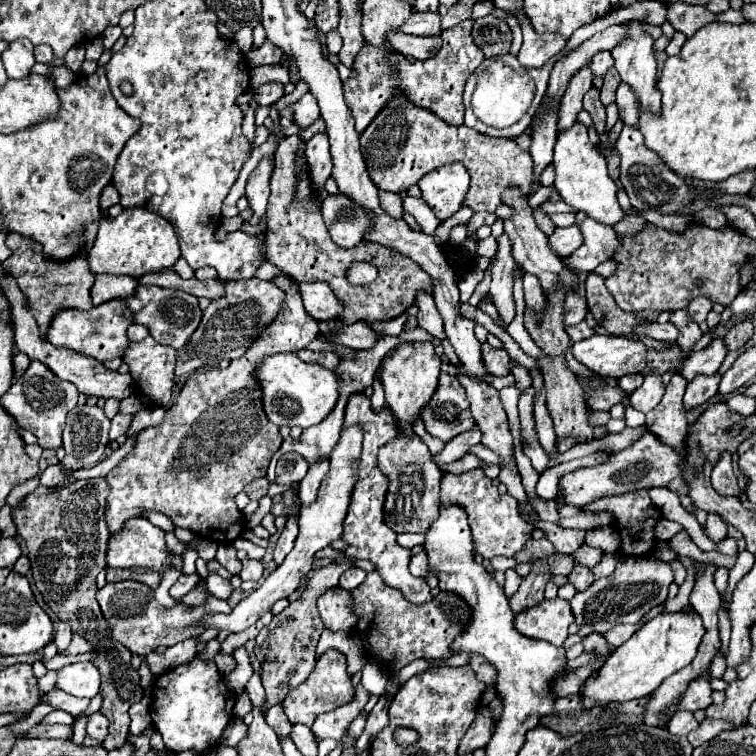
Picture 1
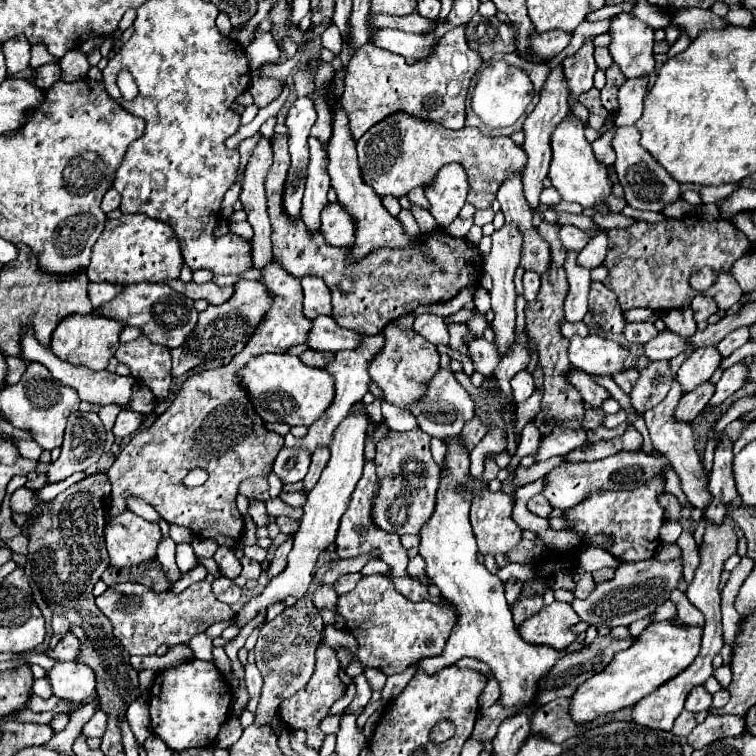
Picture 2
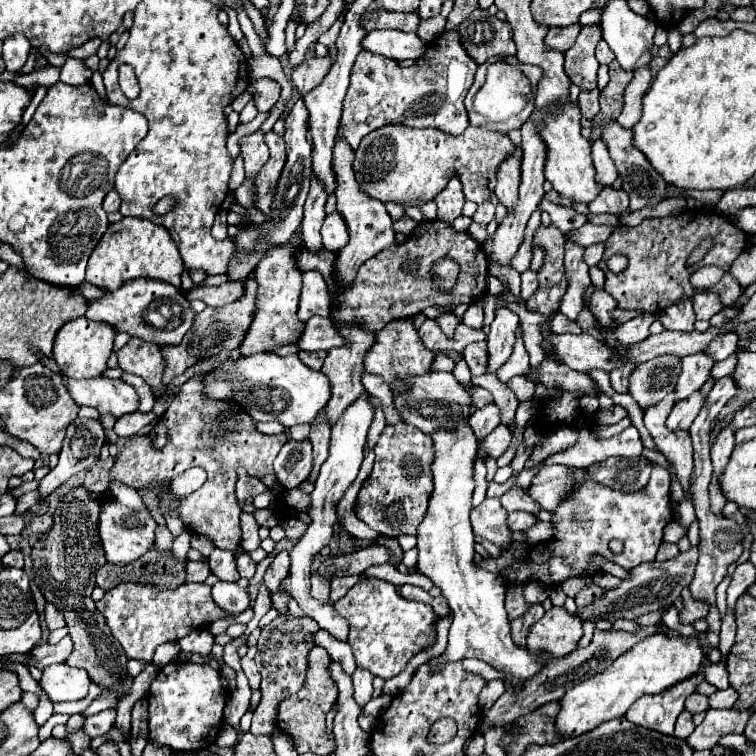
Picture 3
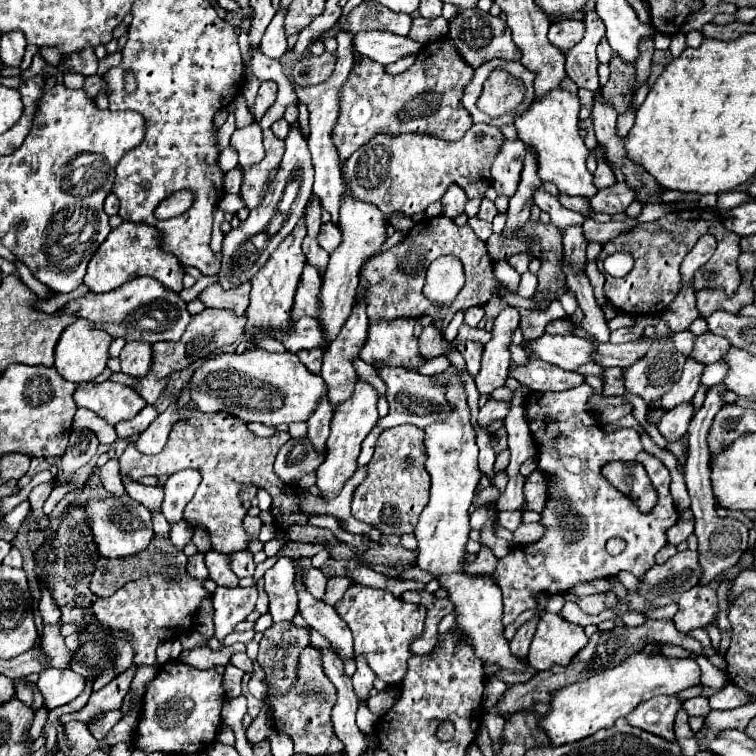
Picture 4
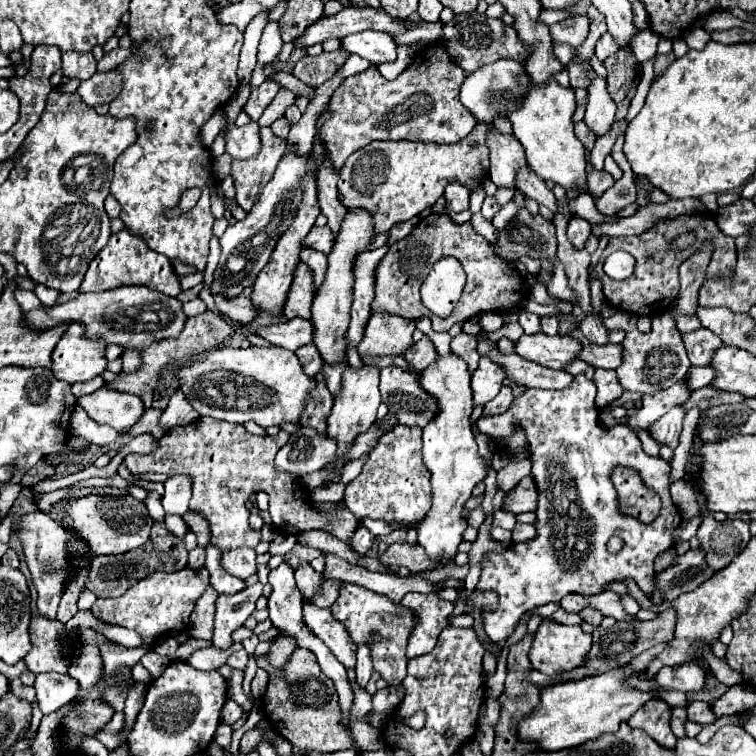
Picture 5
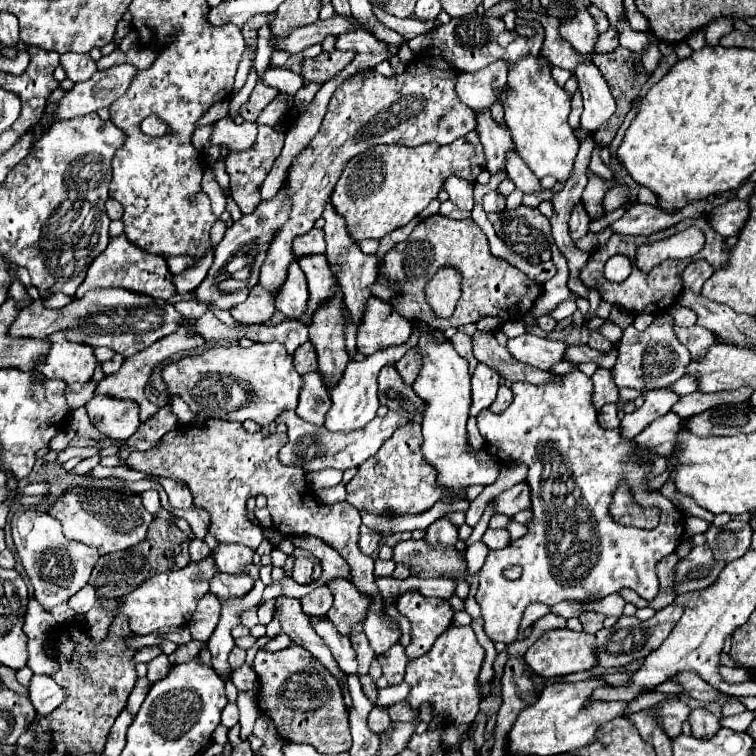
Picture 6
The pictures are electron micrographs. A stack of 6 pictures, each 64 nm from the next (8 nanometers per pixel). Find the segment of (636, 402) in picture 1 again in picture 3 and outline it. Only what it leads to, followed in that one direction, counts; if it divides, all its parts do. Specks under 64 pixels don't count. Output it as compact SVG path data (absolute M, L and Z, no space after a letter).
M672 354L658 356L654 360L636 364L636 368L630 374L630 396L638 402L642 410L654 406L666 394L672 392L672 386L676 386L676 374L680 374L682 360Z

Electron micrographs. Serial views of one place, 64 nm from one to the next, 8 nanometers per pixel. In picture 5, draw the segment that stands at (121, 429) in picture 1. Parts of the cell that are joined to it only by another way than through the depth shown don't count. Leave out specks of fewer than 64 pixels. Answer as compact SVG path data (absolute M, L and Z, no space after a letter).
M150 408L142 414L140 422L132 428L132 436L140 436L140 434L150 434L154 436L156 440L160 440L164 436L164 428L160 426L160 416L162 416L162 410L156 410L156 408Z

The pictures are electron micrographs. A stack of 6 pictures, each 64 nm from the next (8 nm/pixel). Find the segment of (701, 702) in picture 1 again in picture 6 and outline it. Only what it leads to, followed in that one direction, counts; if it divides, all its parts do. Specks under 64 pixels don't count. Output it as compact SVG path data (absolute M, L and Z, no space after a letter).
M706 708L692 710L690 716L688 716L688 722L690 722L690 728L692 728L692 736L700 738L700 740L710 740L720 730L718 718L712 712L708 712Z

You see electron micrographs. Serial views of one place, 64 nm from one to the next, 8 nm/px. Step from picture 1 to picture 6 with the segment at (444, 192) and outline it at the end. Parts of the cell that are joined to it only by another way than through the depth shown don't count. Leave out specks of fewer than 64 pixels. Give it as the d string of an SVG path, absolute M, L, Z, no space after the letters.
M450 176L444 186L446 186L448 194L450 194L450 200L452 200L458 208L472 210L472 206L474 206L474 182L468 182L468 180Z

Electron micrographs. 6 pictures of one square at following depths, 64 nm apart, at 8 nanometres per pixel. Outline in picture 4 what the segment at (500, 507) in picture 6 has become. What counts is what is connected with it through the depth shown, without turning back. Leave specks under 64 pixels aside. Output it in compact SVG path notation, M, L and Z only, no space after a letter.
M532 472L530 476L526 476L522 510L544 510L544 478L540 478L540 472Z

